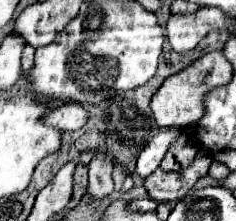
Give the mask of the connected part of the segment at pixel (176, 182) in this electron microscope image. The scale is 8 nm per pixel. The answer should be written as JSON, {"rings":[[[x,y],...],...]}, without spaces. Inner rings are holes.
{"rings":[[[200,149],[196,159],[182,171],[162,171],[156,169],[152,175],[144,179],[144,187],[148,189],[150,197],[158,203],[176,203],[180,201],[194,185],[198,179],[208,175],[208,167],[212,163],[212,157]]]}

